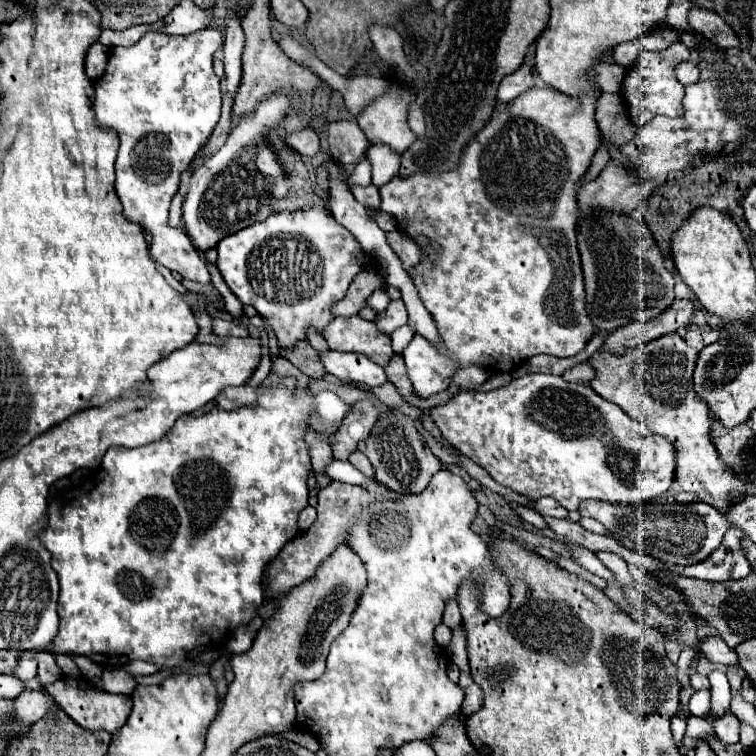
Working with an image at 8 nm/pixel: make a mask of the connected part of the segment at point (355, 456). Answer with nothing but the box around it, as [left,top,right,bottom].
[350,451,374,477]

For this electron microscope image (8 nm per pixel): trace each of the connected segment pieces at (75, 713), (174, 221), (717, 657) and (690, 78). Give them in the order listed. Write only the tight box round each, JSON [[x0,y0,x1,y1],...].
[[46,677,132,733],[170,192,183,227],[698,635,736,665],[676,61,700,85]]

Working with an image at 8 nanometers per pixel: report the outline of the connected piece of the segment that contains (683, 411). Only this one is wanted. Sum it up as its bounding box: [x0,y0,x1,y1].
[588,333,746,509]

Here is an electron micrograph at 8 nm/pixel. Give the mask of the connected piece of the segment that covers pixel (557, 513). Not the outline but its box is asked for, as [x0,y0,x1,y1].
[524,497,568,519]

